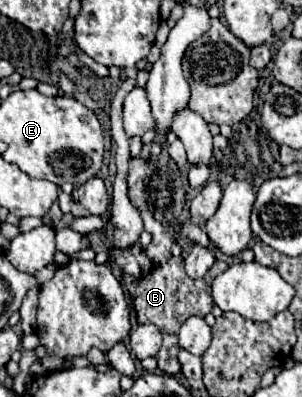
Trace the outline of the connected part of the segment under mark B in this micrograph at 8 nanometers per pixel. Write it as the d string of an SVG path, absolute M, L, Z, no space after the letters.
M171 256L163 266L153 266L147 274L141 274L139 278L135 278L131 274L123 274L123 284L129 290L133 308L137 312L137 320L139 322L151 322L151 324L159 326L159 330L163 334L161 350L155 356L159 368L165 374L177 374L181 370L179 362L177 362L177 354L181 350L181 346L177 342L177 334L179 334L181 324L189 316L195 316L195 314L205 316L205 314L209 314L211 308L213 308L213 304L209 304L209 306L201 304L201 296L203 294L199 294L199 290L195 286L195 280L191 280L187 276L185 266L183 266L183 258L173 258Z

